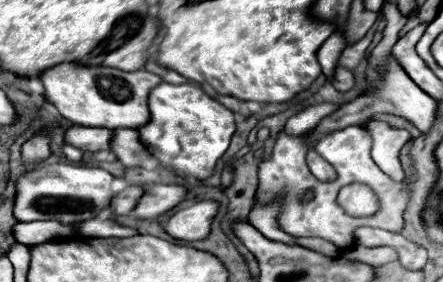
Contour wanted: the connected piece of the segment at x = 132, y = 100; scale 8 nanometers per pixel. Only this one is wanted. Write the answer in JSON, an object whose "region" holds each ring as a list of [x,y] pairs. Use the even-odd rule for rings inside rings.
{"region":[[[58,64],[40,74],[46,90],[46,100],[58,108],[58,112],[80,126],[100,126],[108,130],[138,128],[150,118],[148,94],[162,82],[160,76],[148,70],[124,72],[108,66],[84,66],[84,64]]]}

